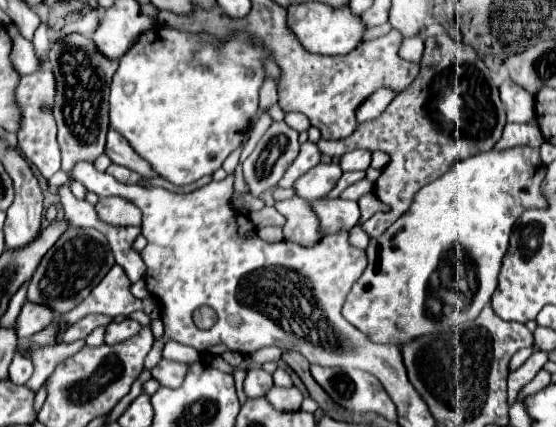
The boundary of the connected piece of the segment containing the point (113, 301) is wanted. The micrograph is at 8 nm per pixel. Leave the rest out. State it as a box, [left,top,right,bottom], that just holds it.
[59,266,160,324]

